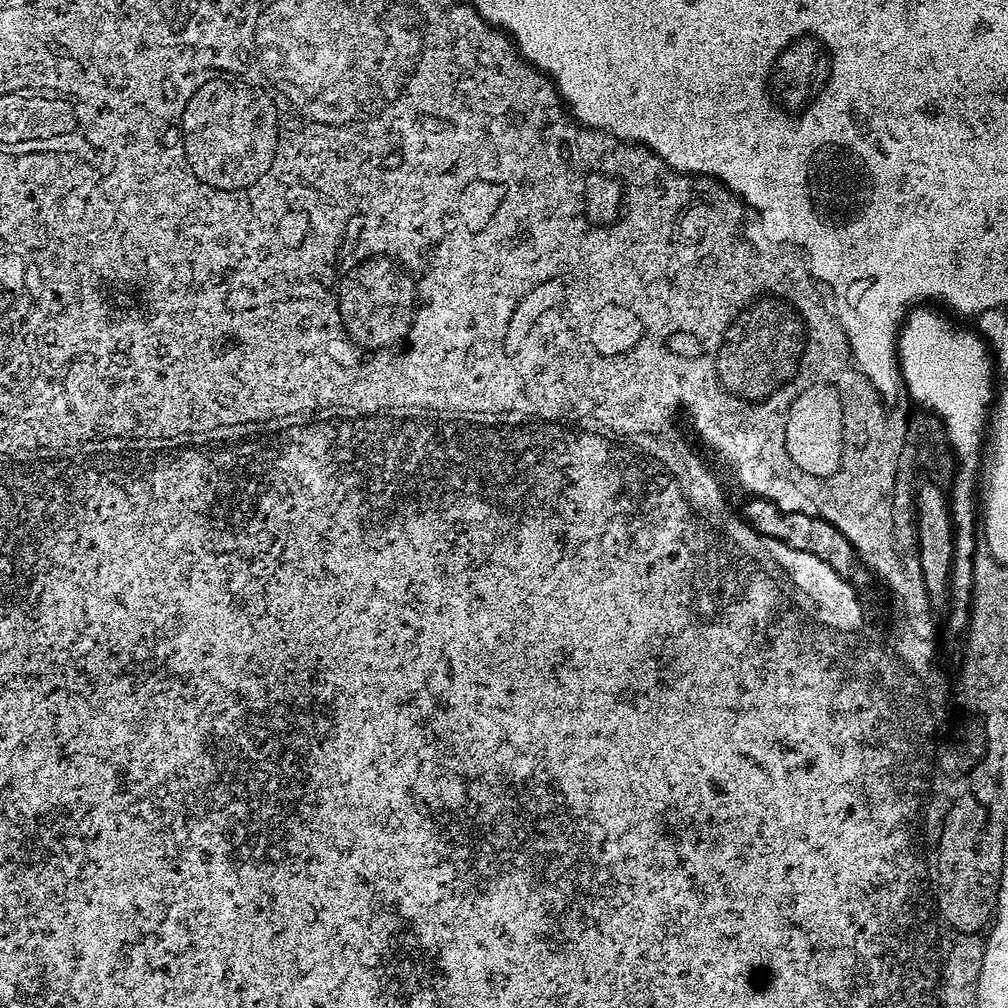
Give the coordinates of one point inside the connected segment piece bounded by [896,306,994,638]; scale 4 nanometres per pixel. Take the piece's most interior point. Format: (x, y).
(948, 370)

